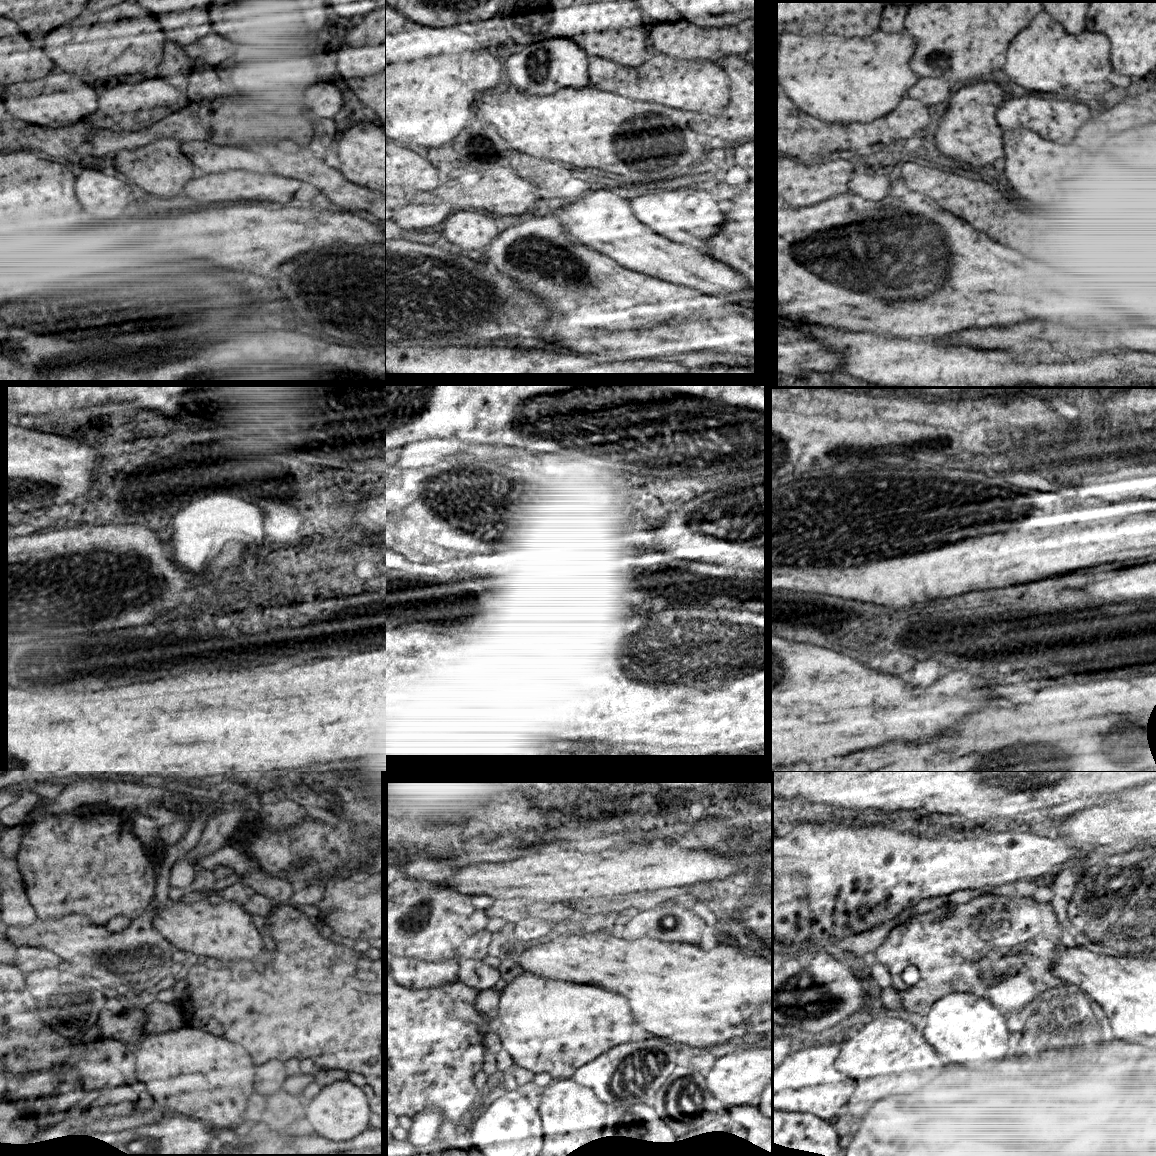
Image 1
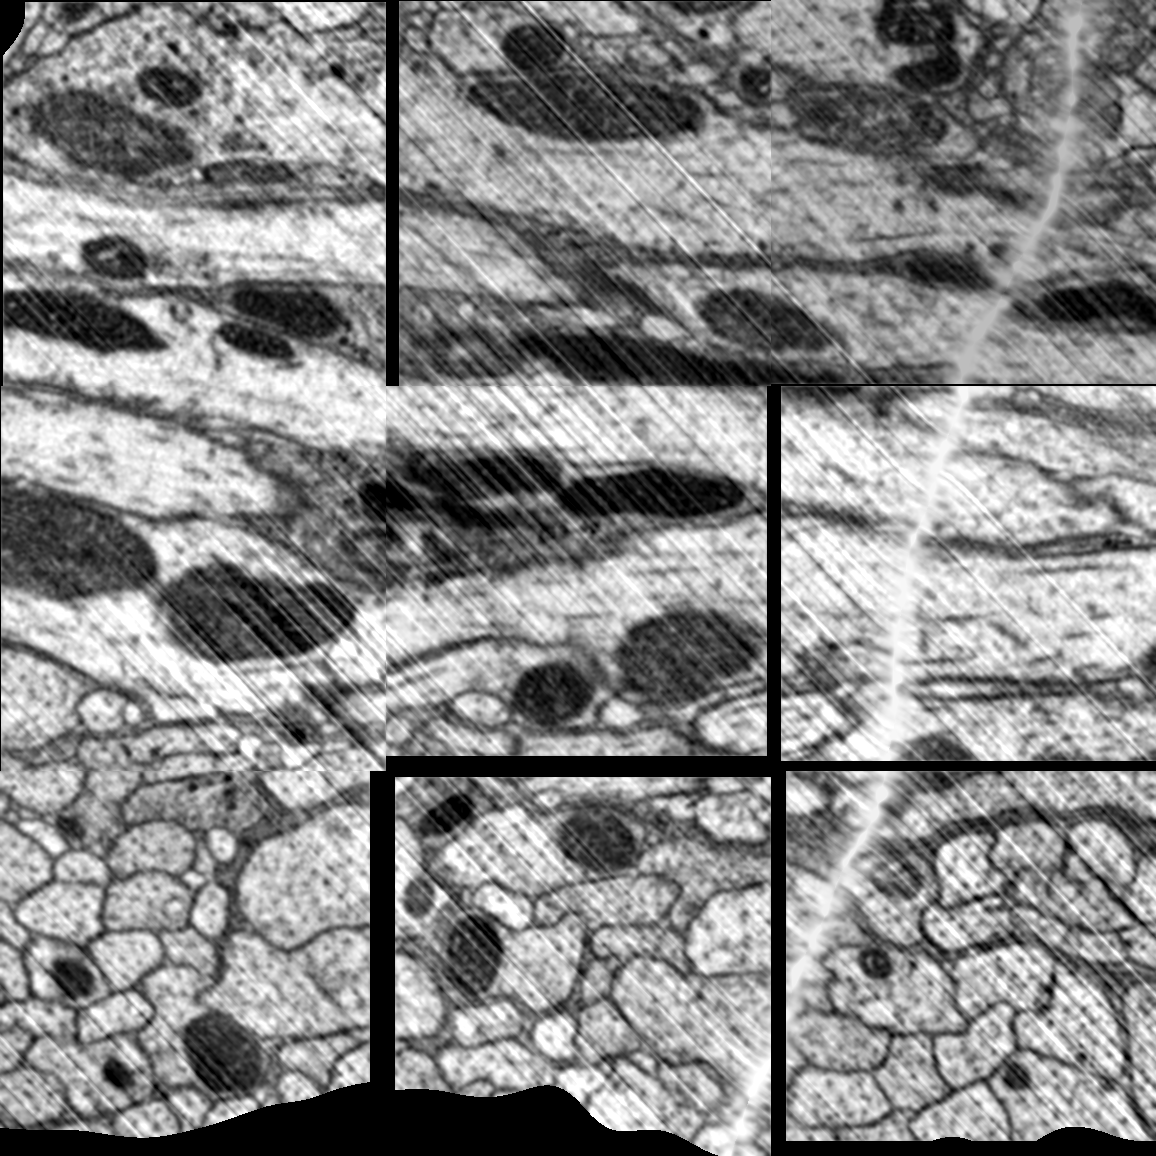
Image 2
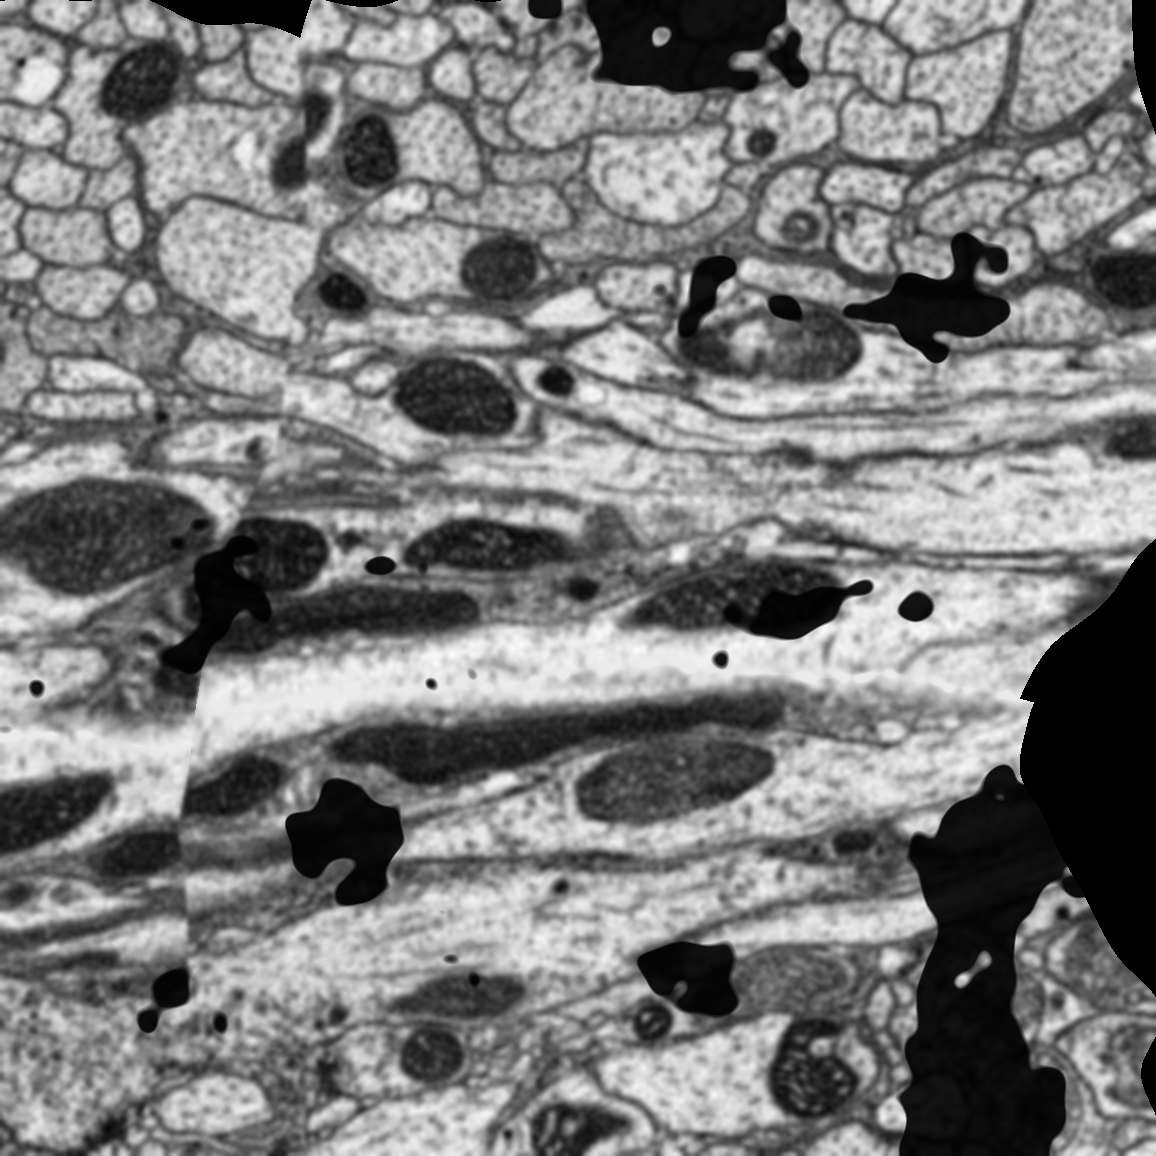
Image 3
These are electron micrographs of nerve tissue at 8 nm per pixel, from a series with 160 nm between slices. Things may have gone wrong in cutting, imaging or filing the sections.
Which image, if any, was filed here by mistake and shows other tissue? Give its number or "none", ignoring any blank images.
none

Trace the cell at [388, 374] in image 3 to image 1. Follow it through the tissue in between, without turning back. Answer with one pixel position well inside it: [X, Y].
[471, 232]

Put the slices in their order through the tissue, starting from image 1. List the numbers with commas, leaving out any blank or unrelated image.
1, 3, 2

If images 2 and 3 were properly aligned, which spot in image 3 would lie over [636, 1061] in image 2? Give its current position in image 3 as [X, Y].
[523, 49]

